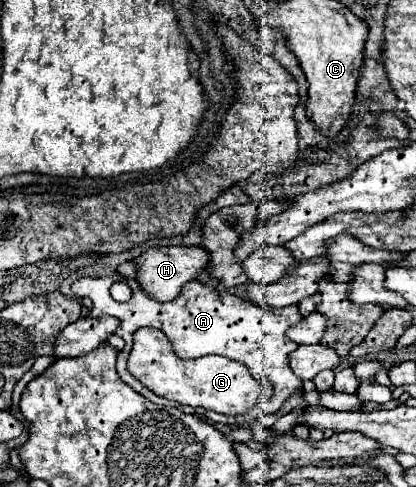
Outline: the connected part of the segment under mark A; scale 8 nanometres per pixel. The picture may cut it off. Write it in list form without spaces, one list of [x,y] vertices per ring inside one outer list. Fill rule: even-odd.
[[[119,273],[111,275],[111,277],[101,277],[101,279],[79,279],[73,283],[71,287],[73,295],[77,299],[81,297],[89,297],[93,301],[91,307],[91,317],[103,317],[103,315],[113,315],[121,319],[121,327],[117,329],[117,335],[125,339],[125,349],[119,353],[117,357],[117,373],[119,377],[131,385],[137,393],[141,393],[143,397],[151,399],[153,403],[159,405],[171,405],[169,399],[163,399],[155,393],[151,393],[147,387],[139,385],[139,379],[135,379],[129,371],[127,371],[127,357],[131,351],[131,335],[133,331],[137,331],[139,327],[159,327],[173,343],[173,351],[177,357],[183,359],[193,359],[193,357],[203,357],[203,355],[223,355],[229,357],[233,361],[245,363],[249,367],[249,371],[257,377],[257,379],[271,379],[275,393],[269,401],[269,413],[259,413],[257,421],[267,427],[272,427],[278,416],[275,413],[293,393],[301,391],[301,379],[297,375],[293,375],[291,367],[289,367],[289,353],[295,351],[299,345],[293,343],[291,339],[287,339],[285,331],[293,325],[297,325],[303,317],[297,311],[297,305],[291,307],[259,307],[259,303],[251,303],[241,299],[239,295],[233,295],[229,291],[213,291],[207,285],[199,283],[199,281],[189,281],[187,287],[183,287],[183,291],[179,293],[179,297],[175,301],[169,303],[159,303],[155,299],[151,299],[151,295],[147,295],[147,291],[143,291],[143,287],[139,287],[137,279],[123,279]],[[115,281],[125,281],[133,295],[127,303],[119,303],[109,295],[109,289]]]

